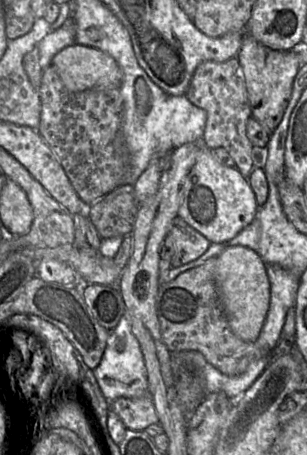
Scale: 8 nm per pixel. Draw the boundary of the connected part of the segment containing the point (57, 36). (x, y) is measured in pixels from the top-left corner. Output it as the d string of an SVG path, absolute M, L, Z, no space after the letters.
M69 18L60 28L51 30L38 42L42 70L51 66L52 59L62 49L76 43L76 24Z

